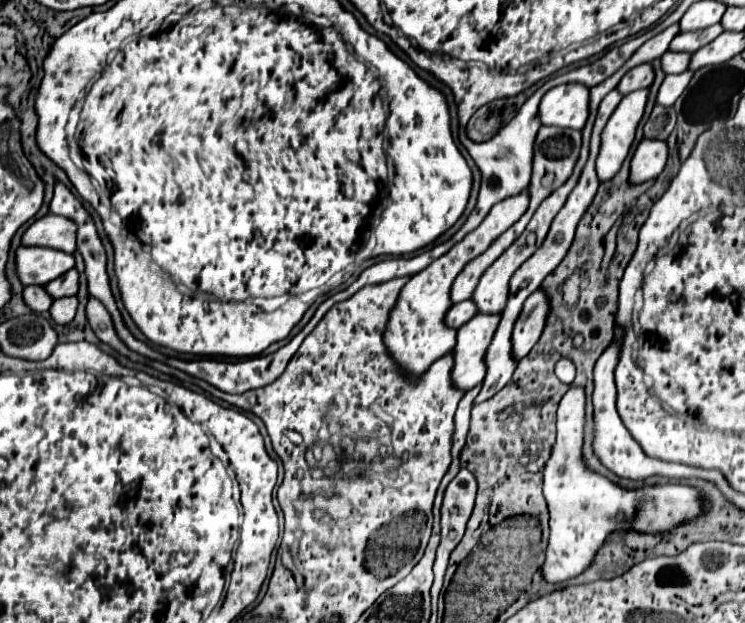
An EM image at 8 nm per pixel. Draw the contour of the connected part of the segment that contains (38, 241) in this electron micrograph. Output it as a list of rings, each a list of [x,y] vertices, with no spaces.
[[[45,215],[37,219],[21,237],[21,245],[27,247],[51,247],[65,253],[75,251],[75,225],[59,215]]]

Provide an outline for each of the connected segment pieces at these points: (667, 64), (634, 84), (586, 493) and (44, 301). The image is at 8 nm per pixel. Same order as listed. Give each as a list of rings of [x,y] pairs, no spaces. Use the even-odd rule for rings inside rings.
[[[667,51],[663,53],[661,57],[661,69],[665,75],[677,75],[677,73],[683,73],[689,65],[689,57],[687,53],[673,53],[673,51]]]
[[[645,63],[645,65],[629,69],[615,89],[621,91],[621,95],[627,95],[637,89],[647,89],[651,83],[653,83],[653,69],[649,63]]]
[[[571,387],[561,403],[559,403],[559,411],[557,411],[557,441],[551,453],[551,459],[545,465],[545,483],[543,483],[543,495],[547,499],[549,505],[549,527],[551,527],[551,535],[549,535],[549,547],[547,547],[547,557],[545,557],[545,565],[543,565],[543,573],[545,579],[551,583],[561,583],[567,581],[579,573],[583,573],[583,569],[593,561],[597,549],[603,545],[605,537],[613,531],[613,529],[641,529],[645,533],[659,533],[663,529],[669,529],[675,523],[687,521],[697,517],[697,513],[701,513],[703,507],[703,499],[699,499],[697,491],[685,485],[661,485],[661,487],[645,487],[641,489],[641,493],[633,493],[633,491],[625,491],[617,485],[613,485],[611,481],[607,481],[605,477],[585,469],[581,457],[581,445],[583,445],[583,417],[585,417],[585,391],[583,387]],[[639,497],[645,497],[647,501],[641,503]]]
[[[29,285],[23,289],[23,301],[25,305],[31,309],[31,311],[37,311],[37,313],[43,313],[51,307],[53,299],[45,293],[45,289],[41,285]]]

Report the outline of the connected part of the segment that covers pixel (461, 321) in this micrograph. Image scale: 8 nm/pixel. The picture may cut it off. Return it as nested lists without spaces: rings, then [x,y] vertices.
[[[463,301],[463,303],[455,303],[447,315],[445,315],[445,325],[451,329],[459,329],[461,325],[465,325],[473,315],[477,313],[475,305],[471,301]]]

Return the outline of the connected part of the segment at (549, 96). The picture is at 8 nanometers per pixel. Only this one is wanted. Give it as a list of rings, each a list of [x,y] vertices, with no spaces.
[[[567,83],[549,89],[539,105],[543,125],[583,129],[589,113],[589,89],[581,83]]]

